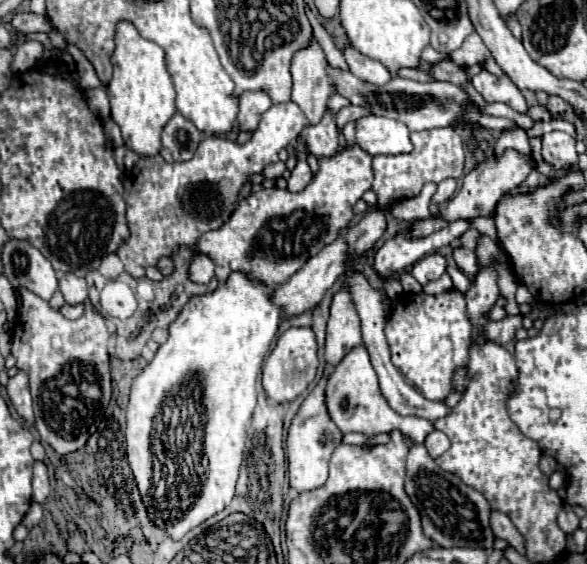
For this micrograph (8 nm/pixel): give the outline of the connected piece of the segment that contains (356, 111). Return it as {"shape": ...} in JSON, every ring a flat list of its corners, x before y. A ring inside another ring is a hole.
{"shape":[[348,104,348,106,344,106,344,108,336,114,336,126,338,126,338,130,342,130,350,120,358,120,358,118,362,118,362,116,366,116,366,114,370,114,366,108]]}

